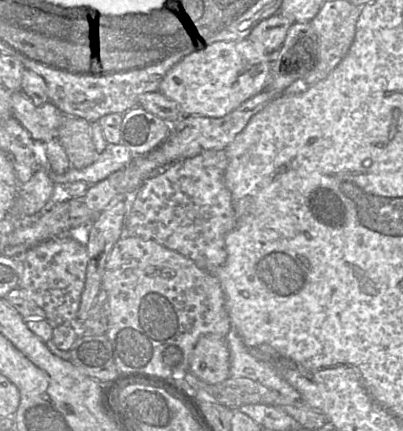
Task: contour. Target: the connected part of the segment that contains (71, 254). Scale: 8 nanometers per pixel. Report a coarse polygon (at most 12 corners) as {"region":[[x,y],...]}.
{"region":[[63,235],[18,257],[18,287],[52,325],[76,318],[86,247]]}

